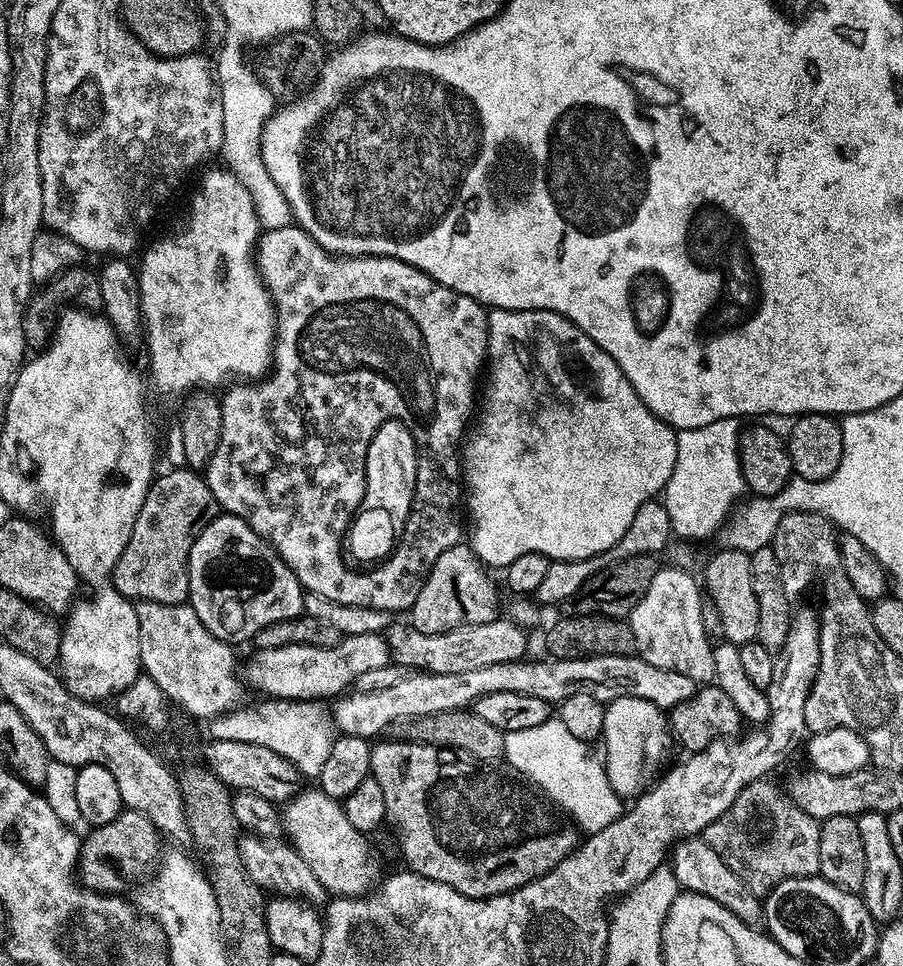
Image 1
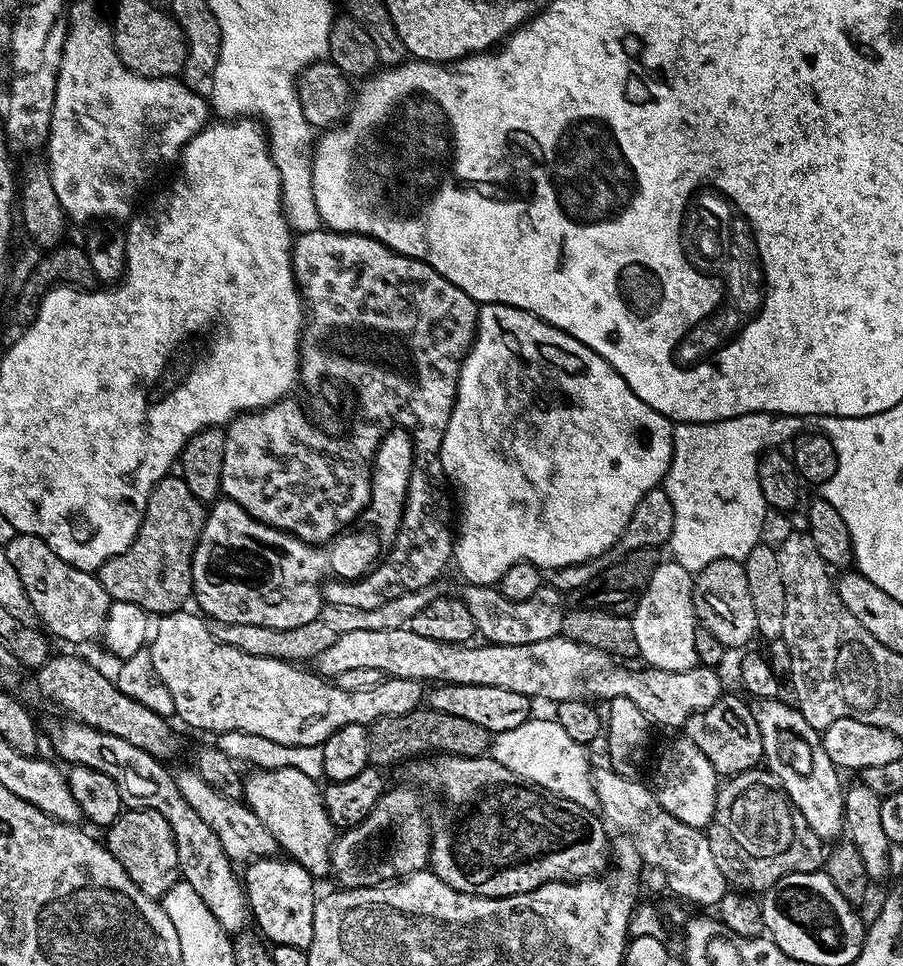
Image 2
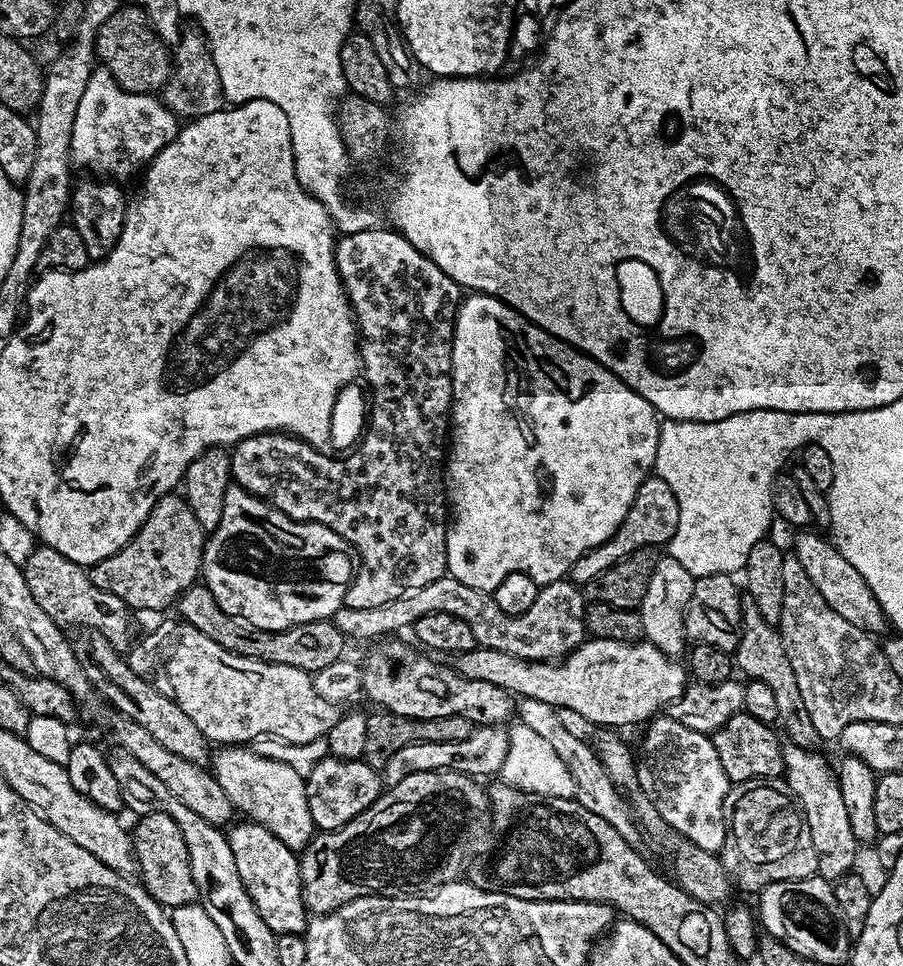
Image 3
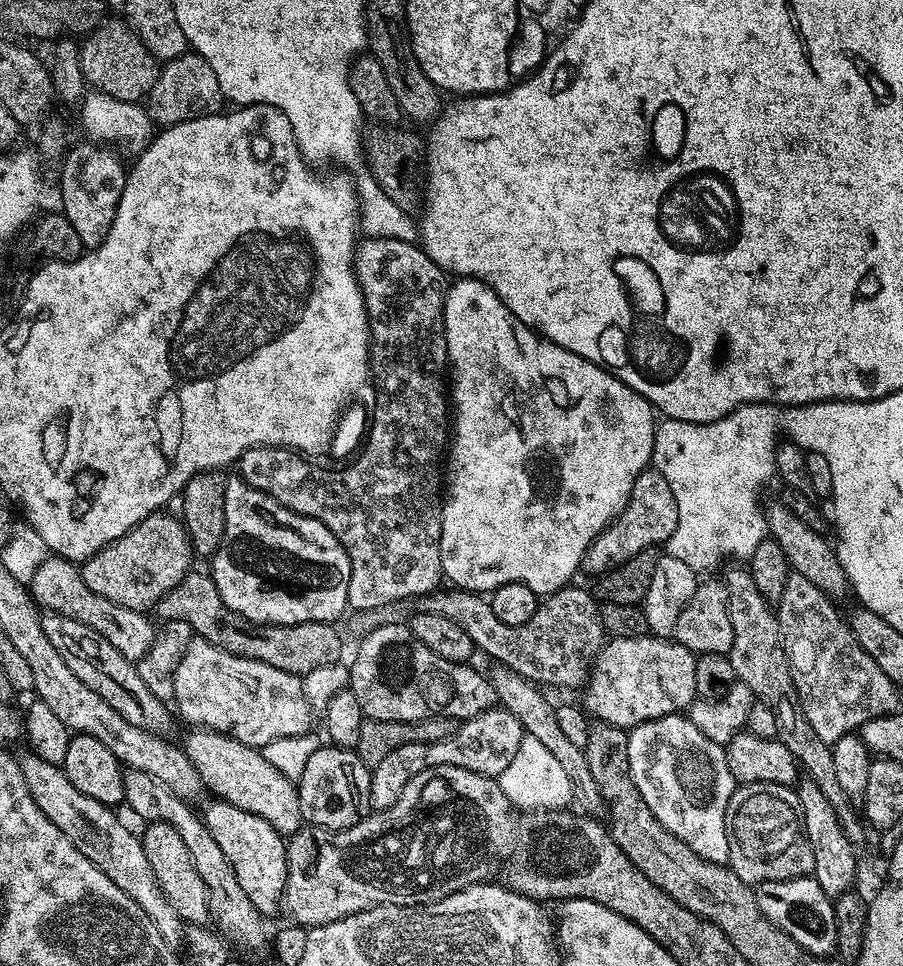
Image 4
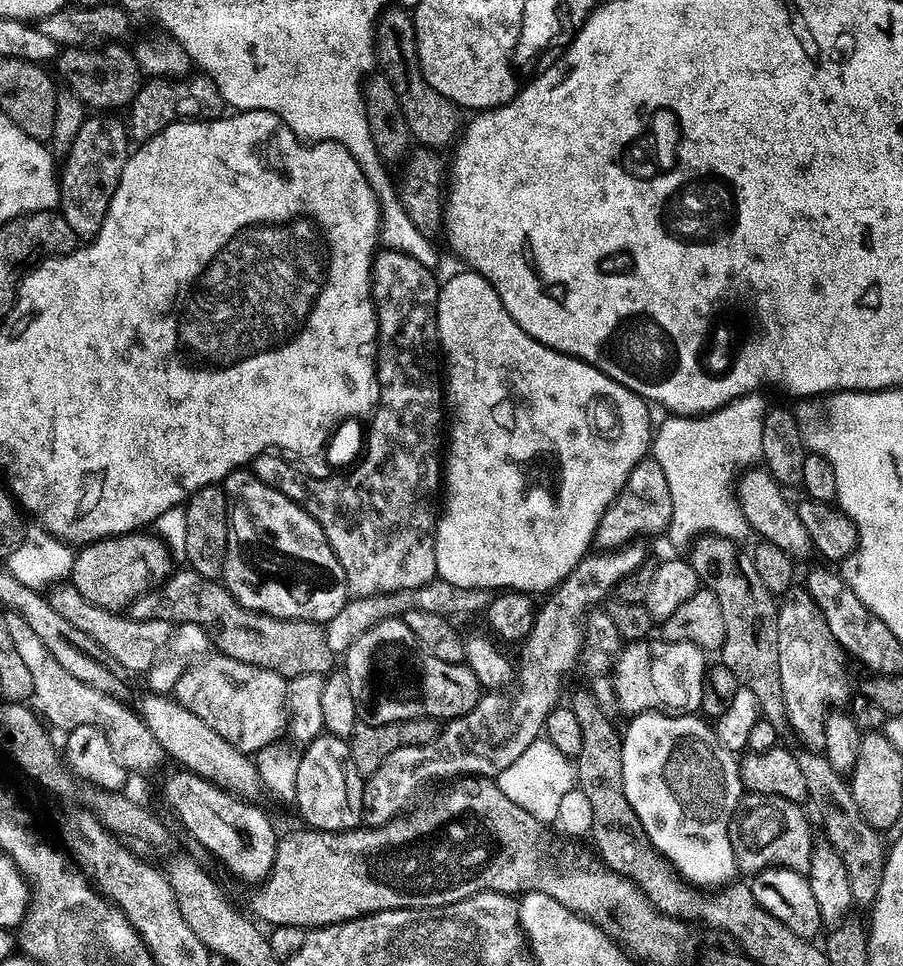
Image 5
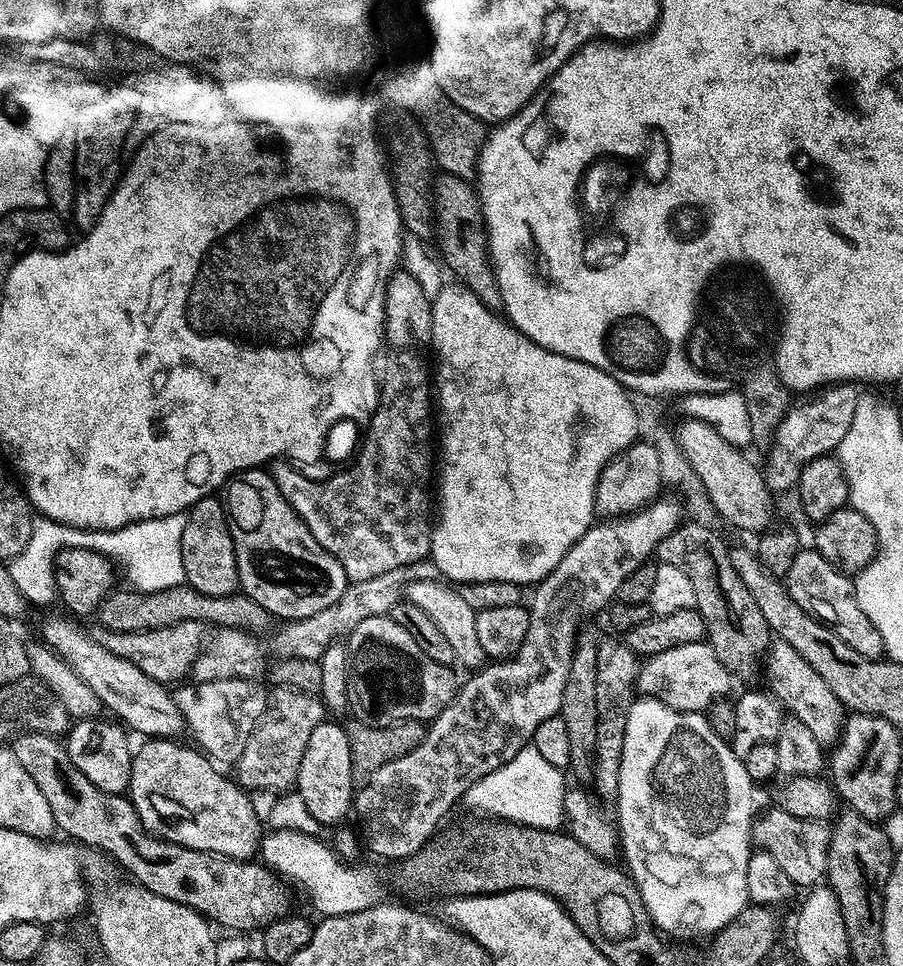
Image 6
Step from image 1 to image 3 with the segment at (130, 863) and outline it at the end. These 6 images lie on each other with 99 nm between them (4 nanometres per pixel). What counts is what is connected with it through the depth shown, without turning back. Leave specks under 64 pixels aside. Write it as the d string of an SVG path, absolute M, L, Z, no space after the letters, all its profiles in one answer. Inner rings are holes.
M152 812L149 816L139 817L135 822L136 829L133 827L130 835L142 887L168 910L197 903L196 883L190 870L190 854L186 850L186 838L182 838L182 830L178 830L178 822L161 812Z

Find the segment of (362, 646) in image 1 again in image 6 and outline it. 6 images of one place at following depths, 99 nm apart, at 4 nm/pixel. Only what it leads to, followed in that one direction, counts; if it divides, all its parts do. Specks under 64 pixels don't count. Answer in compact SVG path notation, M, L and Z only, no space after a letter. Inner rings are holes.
M703 640L647 657L637 674L637 691L648 698L659 698L670 709L701 713L713 700L727 693L730 682L732 675L722 666L710 644Z

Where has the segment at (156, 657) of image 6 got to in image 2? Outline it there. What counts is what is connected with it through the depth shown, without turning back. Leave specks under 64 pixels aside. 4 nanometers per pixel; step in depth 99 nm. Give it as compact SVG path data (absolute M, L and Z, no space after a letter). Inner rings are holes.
M18 534L6 547L10 566L14 566L18 578L22 578L31 611L36 611L35 619L49 637L57 636L68 644L84 644L103 633L110 601L93 573L70 566L70 562L58 558L48 543L37 536Z

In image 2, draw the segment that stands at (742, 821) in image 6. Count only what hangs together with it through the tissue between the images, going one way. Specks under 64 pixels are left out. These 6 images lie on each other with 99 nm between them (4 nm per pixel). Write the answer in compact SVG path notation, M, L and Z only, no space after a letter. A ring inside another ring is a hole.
M687 738L679 739L670 741L668 749L657 758L656 777L650 780L650 784L662 810L688 826L704 830L712 823L712 815L716 810L718 777L714 766L710 766L710 758L706 758L706 754L702 754L694 742Z

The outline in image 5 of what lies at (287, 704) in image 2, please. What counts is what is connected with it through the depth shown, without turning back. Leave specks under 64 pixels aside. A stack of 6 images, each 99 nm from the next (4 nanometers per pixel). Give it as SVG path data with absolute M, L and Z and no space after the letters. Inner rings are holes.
M218 654L203 664L196 664L186 674L182 674L182 678L178 678L175 686L174 698L179 704L186 706L186 710L190 710L190 714L198 714L198 718L202 718L202 722L206 722L206 726L210 726L210 730L222 734L222 738L226 738L226 742L230 742L230 746L234 746L245 754L255 754L261 748L273 743L279 737L276 736L279 732L285 731L287 686L288 680L285 677L274 674L270 670L255 668L246 662L238 662L231 660L229 656Z

